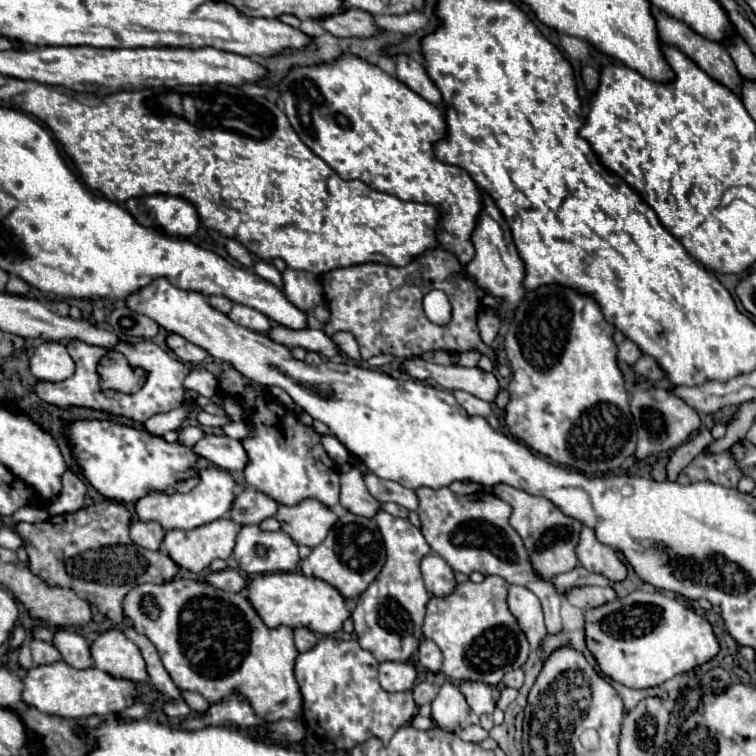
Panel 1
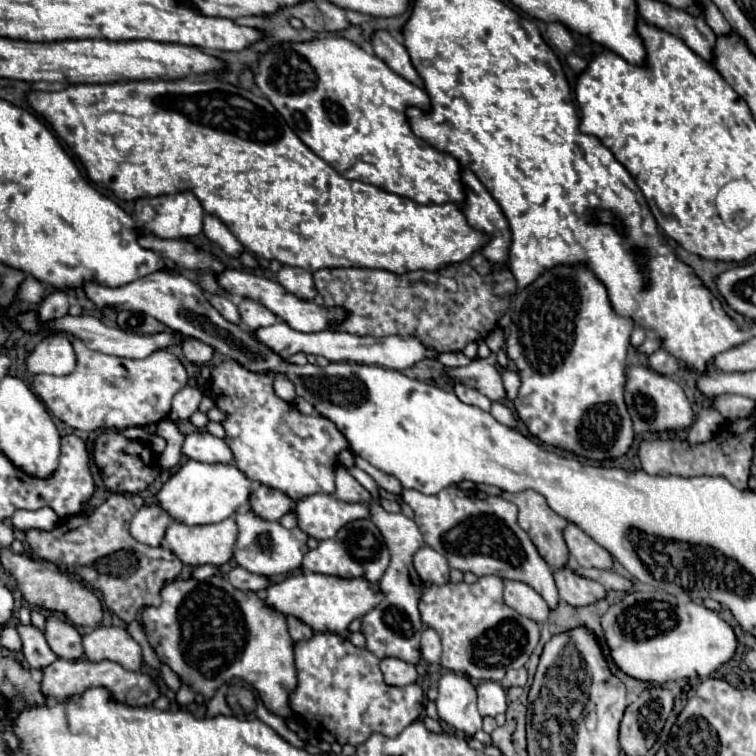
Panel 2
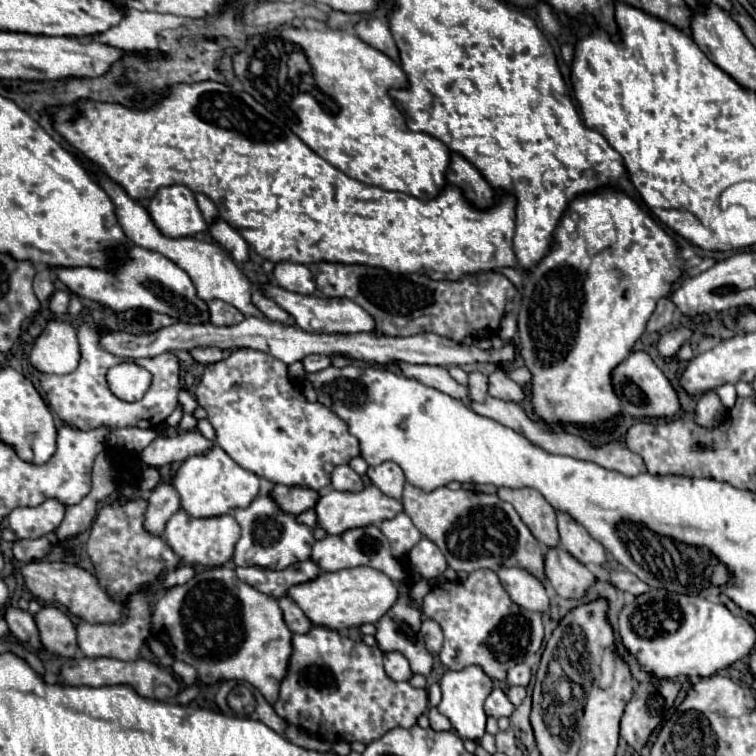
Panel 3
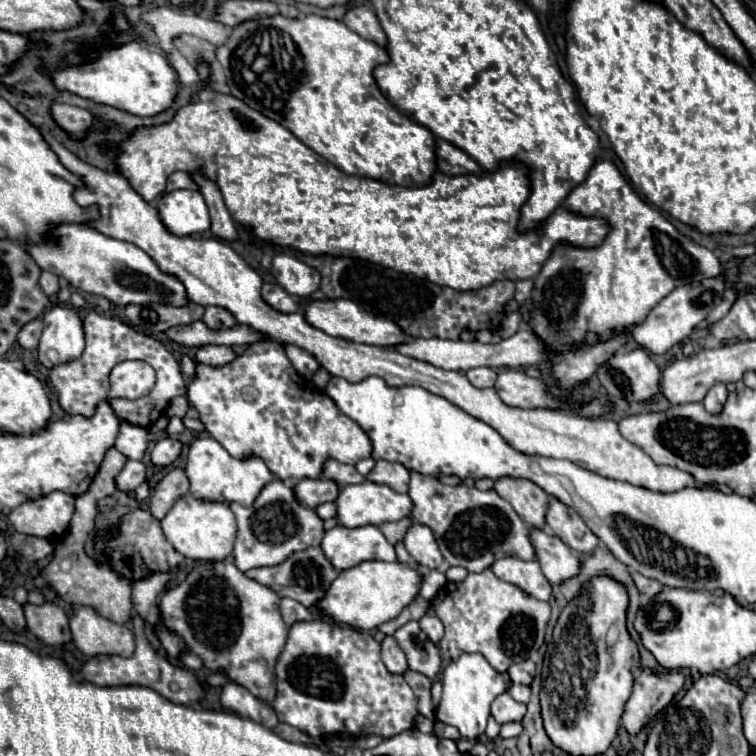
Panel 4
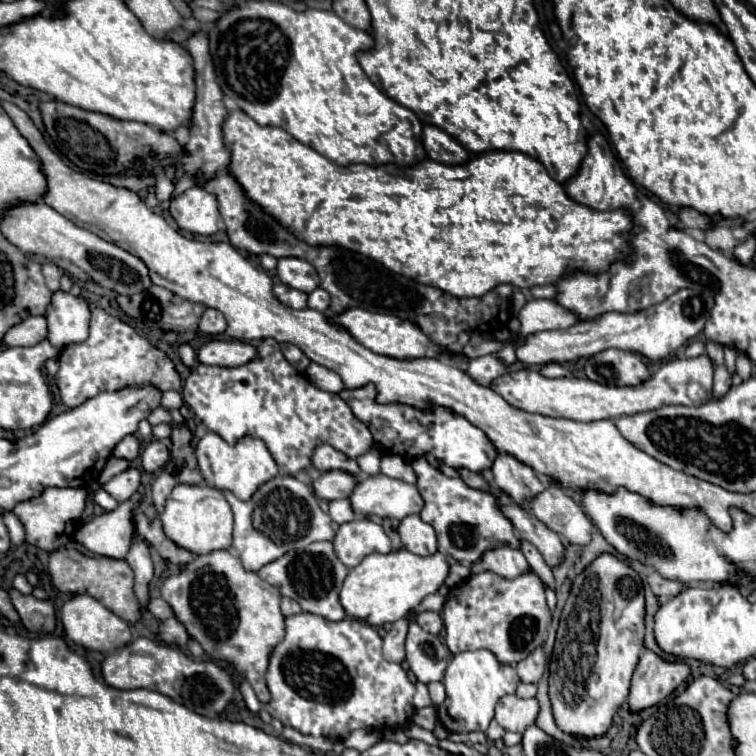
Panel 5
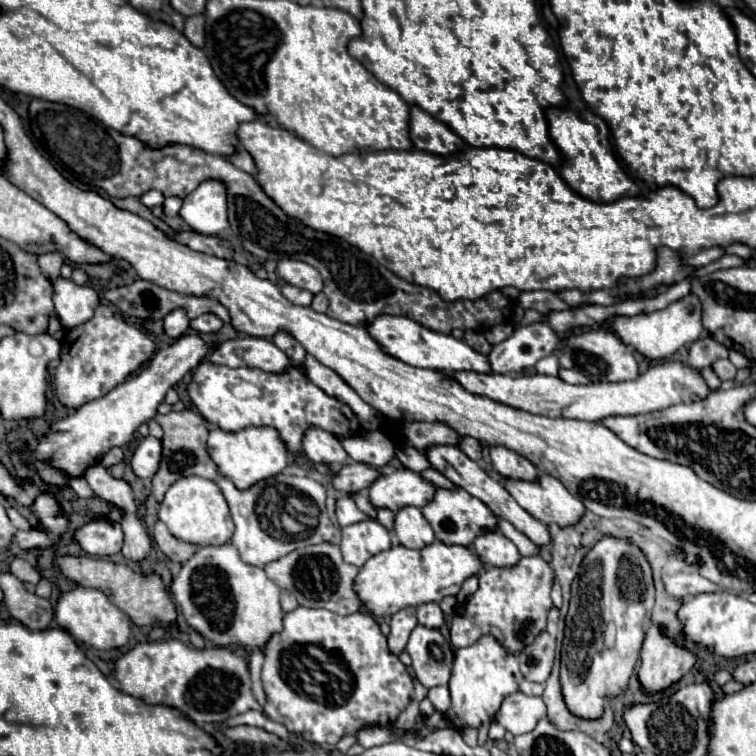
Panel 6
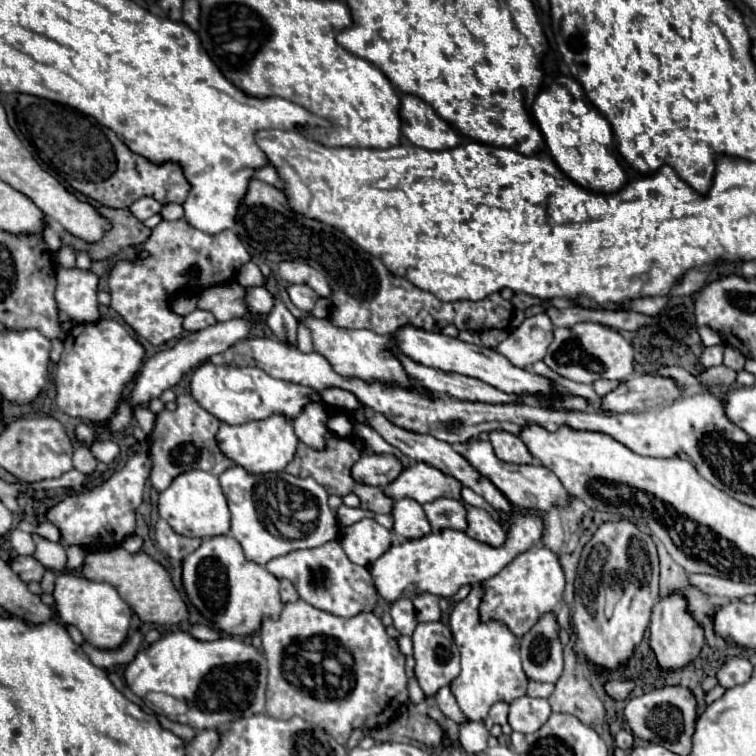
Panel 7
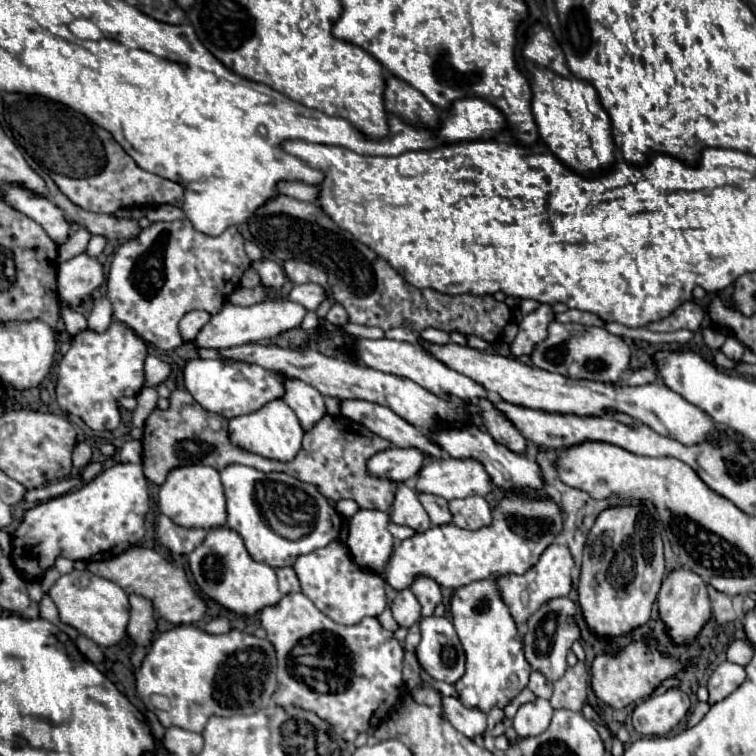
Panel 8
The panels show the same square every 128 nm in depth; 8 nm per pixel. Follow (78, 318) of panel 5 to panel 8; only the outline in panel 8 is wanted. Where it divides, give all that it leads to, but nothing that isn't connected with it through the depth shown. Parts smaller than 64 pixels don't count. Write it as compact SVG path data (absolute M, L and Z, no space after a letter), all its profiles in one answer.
M86 252L58 264L58 294L70 306L82 304L82 300L90 296L102 282L102 264Z

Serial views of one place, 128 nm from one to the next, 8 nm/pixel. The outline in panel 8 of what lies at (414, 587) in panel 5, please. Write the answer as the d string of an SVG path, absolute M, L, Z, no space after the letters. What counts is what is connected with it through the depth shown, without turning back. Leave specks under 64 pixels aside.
M504 496L492 510L492 524L478 530L464 530L454 524L442 524L402 540L394 550L384 578L394 590L408 588L414 578L434 578L444 588L460 588L474 580L500 578L506 574L526 574L542 552L562 532L566 512L550 496Z

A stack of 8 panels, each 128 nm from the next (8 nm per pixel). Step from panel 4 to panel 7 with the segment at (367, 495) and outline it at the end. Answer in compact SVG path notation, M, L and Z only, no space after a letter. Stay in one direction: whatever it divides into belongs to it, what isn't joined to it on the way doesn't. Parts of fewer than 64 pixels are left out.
M420 462L406 468L392 484L384 488L384 492L394 500L408 496L420 504L432 502L434 498L460 500L462 482L458 482L454 476L448 476L434 466Z

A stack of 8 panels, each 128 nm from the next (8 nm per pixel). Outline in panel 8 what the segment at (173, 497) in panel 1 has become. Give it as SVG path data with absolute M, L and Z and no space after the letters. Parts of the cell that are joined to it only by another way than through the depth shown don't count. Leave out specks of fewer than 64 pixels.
M282 398L270 400L268 404L264 404L262 408L254 410L250 414L230 418L228 426L230 426L230 440L236 446L242 446L244 450L260 454L264 458L272 458L272 460L280 460L280 462L290 462L298 454L298 450L302 446L304 428L300 426L300 420L294 414L294 410Z

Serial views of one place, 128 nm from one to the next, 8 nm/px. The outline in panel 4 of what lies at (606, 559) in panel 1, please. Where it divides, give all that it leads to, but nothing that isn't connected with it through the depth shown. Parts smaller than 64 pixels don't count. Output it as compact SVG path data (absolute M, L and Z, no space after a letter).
M550 496L550 504L546 510L546 526L578 554L590 554L590 550L594 550L600 542L578 512L562 504L554 496Z

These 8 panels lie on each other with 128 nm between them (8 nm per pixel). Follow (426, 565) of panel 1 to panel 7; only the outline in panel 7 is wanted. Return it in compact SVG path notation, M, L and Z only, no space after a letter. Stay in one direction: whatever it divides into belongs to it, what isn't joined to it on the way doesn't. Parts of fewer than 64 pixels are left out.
M400 498L394 502L394 530L396 534L404 538L420 538L430 532L428 518L422 510L422 506L412 498Z

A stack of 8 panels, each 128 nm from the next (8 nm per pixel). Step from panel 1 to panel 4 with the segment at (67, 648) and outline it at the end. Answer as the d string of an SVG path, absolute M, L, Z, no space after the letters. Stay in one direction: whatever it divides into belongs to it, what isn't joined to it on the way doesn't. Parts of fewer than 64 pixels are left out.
M24 604L22 606L28 630L36 634L42 642L58 646L70 642L70 630L68 630L68 616L64 610L56 604Z

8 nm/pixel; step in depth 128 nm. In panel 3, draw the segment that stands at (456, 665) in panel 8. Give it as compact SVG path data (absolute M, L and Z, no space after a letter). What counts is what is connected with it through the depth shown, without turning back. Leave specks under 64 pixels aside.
M402 584L400 586L400 598L398 602L378 620L376 628L376 640L378 640L378 648L382 652L390 652L390 650L396 650L400 654L404 654L410 662L410 668L414 674L422 674L422 676L428 676L432 672L432 666L434 666L434 656L428 652L426 644L424 644L424 638L420 634L420 624L422 624L422 612L412 608L410 606L410 600L408 600L408 584Z

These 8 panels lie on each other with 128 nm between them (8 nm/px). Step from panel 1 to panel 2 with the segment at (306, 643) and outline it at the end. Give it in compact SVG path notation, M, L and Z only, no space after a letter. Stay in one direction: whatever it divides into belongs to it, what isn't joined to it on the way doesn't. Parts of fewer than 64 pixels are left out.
M288 614L286 616L286 620L288 620L288 630L290 630L290 636L298 642L298 640L306 640L306 638L310 638L314 632L312 632L312 628L308 626L308 624L304 624L302 620L298 620L296 616L292 616L292 614Z

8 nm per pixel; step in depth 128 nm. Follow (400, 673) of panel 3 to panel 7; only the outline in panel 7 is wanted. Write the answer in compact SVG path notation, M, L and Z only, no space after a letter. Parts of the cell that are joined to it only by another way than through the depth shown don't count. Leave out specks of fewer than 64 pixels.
M400 598L392 604L390 608L390 614L392 614L392 620L394 620L394 626L400 634L412 634L418 620L416 620L416 610L412 606L412 600L408 598Z

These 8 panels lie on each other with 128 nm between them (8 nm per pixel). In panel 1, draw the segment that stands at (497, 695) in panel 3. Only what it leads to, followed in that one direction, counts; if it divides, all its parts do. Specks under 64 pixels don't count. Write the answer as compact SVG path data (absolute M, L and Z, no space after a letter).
M460 682L460 690L466 696L468 706L480 714L492 714L496 710L496 692L484 682Z

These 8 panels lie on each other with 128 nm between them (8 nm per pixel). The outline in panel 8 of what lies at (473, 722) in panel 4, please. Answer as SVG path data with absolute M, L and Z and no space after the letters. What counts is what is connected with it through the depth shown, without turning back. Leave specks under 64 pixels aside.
M478 580L478 582L472 582L468 586L454 590L454 596L450 600L450 616L452 616L452 624L458 632L458 638L466 650L466 674L456 682L460 702L468 708L480 708L484 712L490 712L490 708L494 708L494 706L506 708L528 684L532 668L522 654L520 640L516 640L518 638L516 622L508 610L508 606L502 600L498 582L496 580Z

